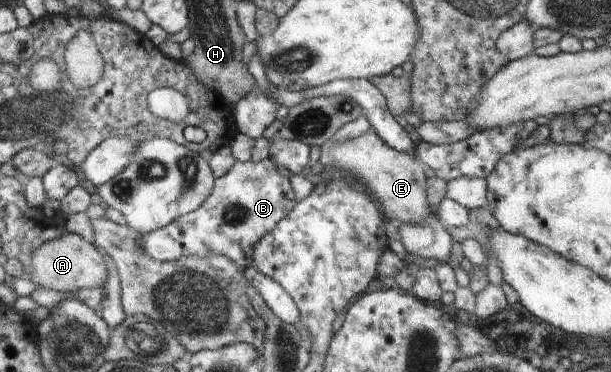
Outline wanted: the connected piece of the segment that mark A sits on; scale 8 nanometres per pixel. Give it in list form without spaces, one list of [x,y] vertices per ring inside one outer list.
[[[65,232],[57,239],[46,242],[33,251],[31,256],[30,279],[37,287],[72,292],[78,289],[91,289],[105,285],[109,270],[103,253],[94,244],[85,241],[76,233]]]

